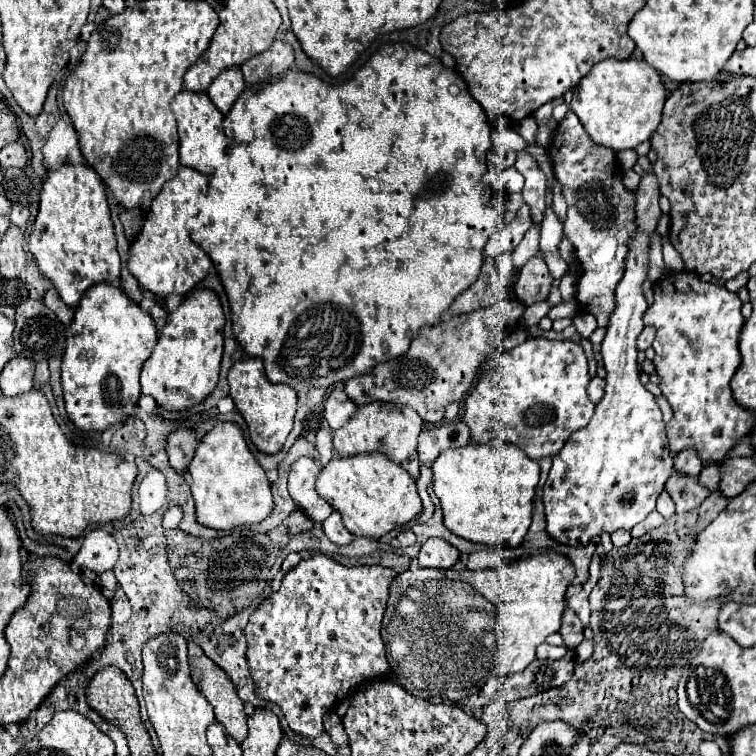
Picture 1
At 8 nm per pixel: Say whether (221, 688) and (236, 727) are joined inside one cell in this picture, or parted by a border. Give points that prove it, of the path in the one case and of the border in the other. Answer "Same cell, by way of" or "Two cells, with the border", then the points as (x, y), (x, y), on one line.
Same cell, by way of (230, 725)

